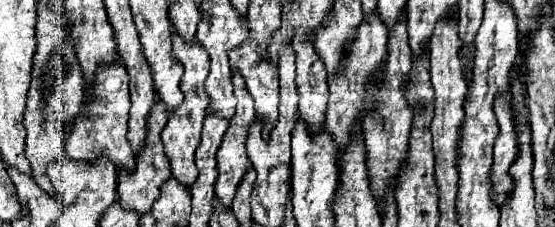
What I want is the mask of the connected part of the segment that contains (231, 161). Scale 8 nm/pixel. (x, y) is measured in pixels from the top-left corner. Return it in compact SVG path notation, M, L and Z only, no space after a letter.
M234 73L232 85L234 85L234 97L238 99L236 115L234 115L234 119L230 121L232 125L228 127L228 131L226 131L226 135L224 135L224 141L222 141L222 145L220 145L220 149L218 149L218 157L216 157L216 161L218 161L216 197L218 197L218 201L222 203L224 209L230 209L232 199L234 199L234 195L236 195L236 189L238 189L242 177L248 173L248 169L252 169L252 163L248 161L248 155L246 155L246 137L248 137L248 129L250 129L250 125L252 125L252 121L254 121L254 117L256 117L256 113L254 113L254 101L252 101L252 97L248 95L248 91L246 91L246 87L244 87L244 79L242 79L238 73Z

